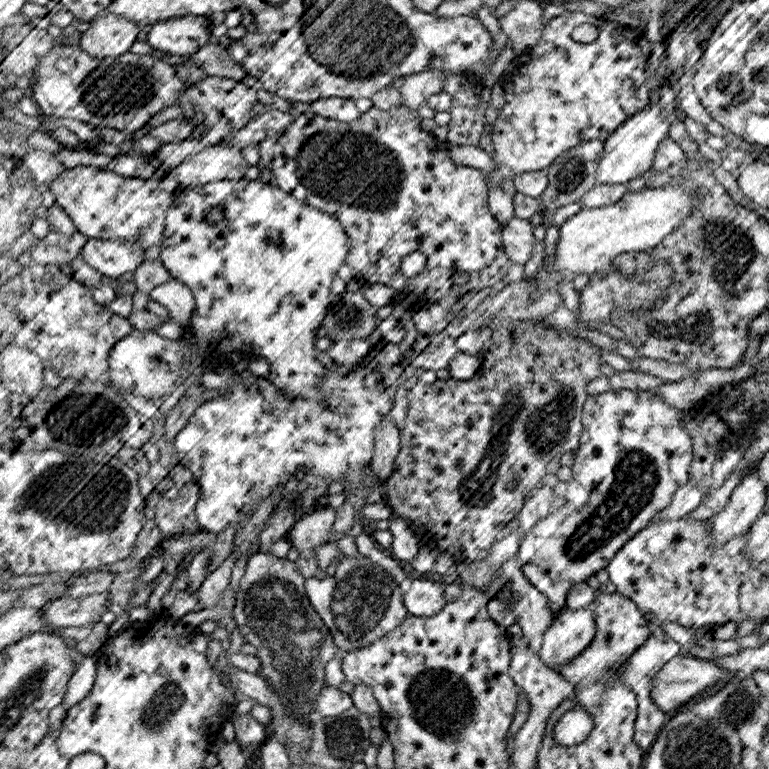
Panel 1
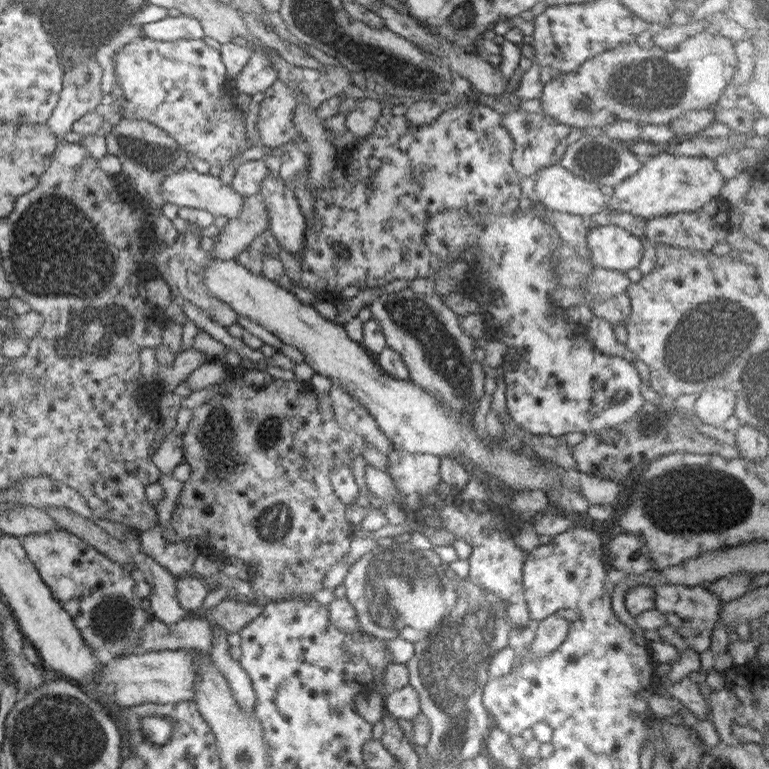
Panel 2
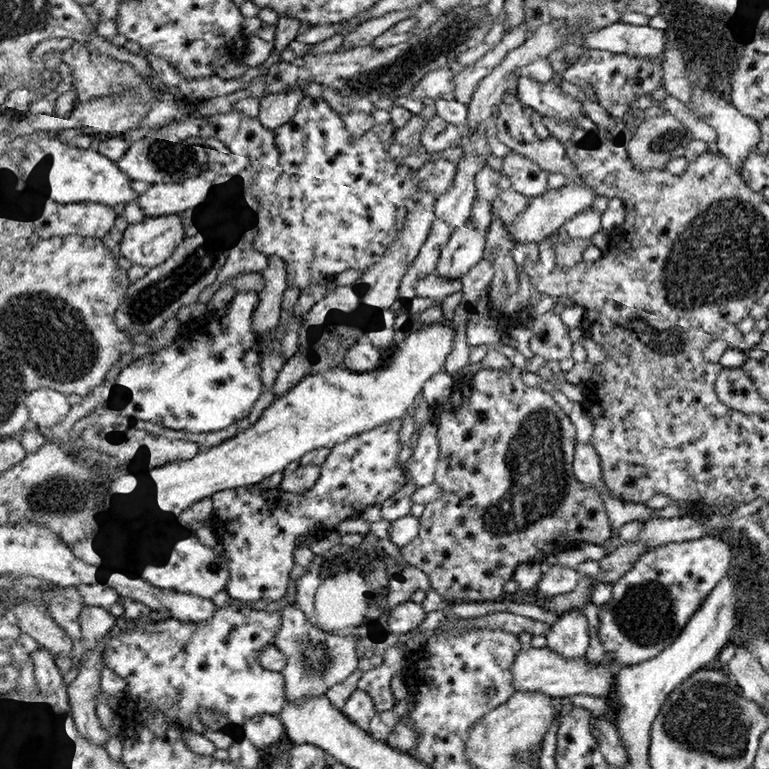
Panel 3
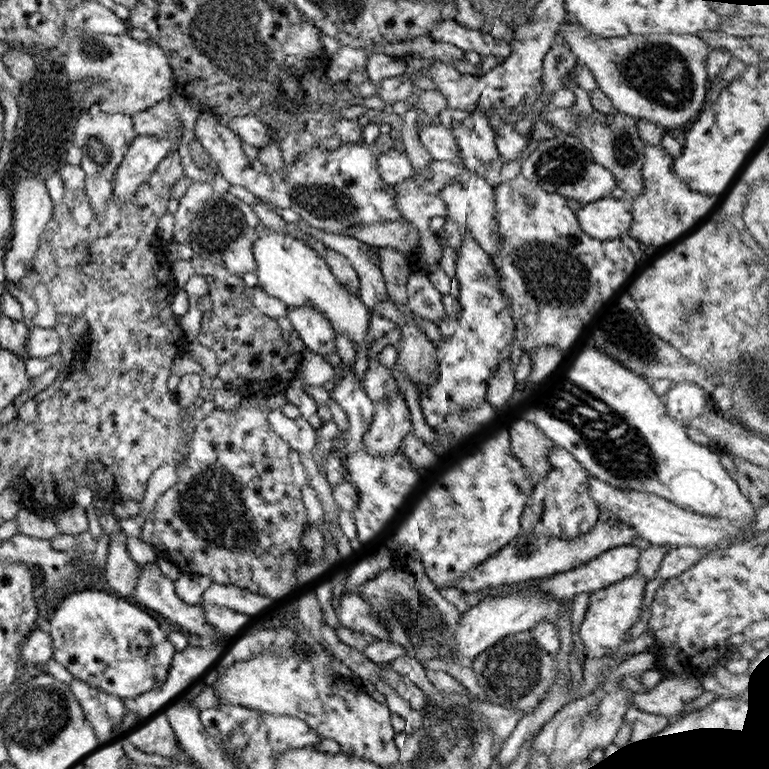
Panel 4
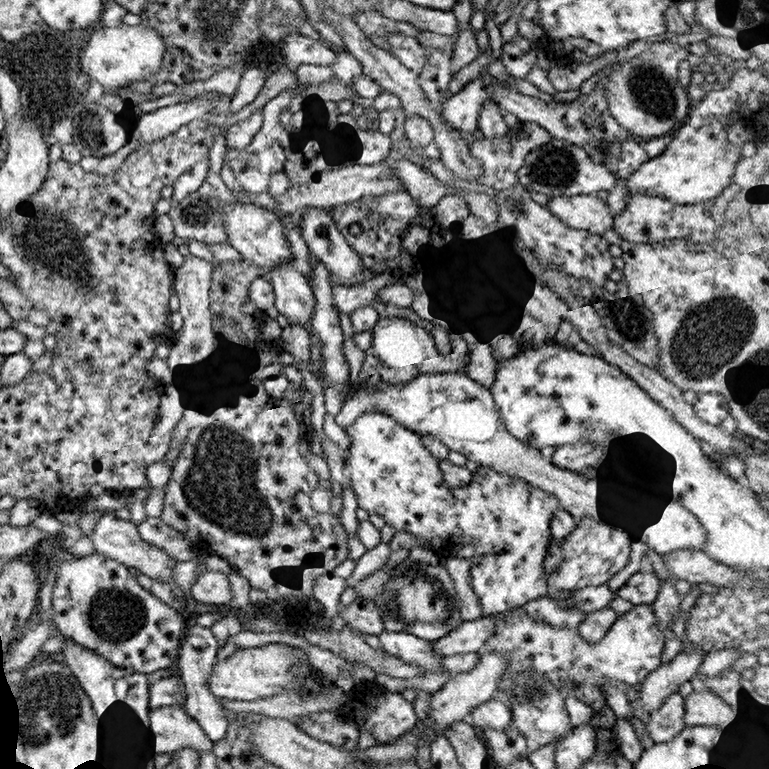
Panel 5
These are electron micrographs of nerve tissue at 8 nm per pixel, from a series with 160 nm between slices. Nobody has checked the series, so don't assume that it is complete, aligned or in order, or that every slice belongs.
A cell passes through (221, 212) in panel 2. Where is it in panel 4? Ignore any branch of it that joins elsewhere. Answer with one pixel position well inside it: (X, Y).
(287, 269)

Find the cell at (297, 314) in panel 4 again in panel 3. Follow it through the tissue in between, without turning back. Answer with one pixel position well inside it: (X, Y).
(466, 248)

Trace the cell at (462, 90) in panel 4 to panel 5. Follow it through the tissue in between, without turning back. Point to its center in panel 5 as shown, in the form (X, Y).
(412, 54)

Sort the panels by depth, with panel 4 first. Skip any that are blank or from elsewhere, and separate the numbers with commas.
4, 5, 3, 2, 1

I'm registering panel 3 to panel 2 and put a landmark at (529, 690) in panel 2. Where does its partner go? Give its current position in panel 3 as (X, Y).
(225, 685)

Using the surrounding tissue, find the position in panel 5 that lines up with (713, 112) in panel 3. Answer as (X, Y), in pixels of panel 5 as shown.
(59, 110)

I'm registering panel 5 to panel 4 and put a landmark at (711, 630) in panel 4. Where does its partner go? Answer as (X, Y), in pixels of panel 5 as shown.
(726, 644)

